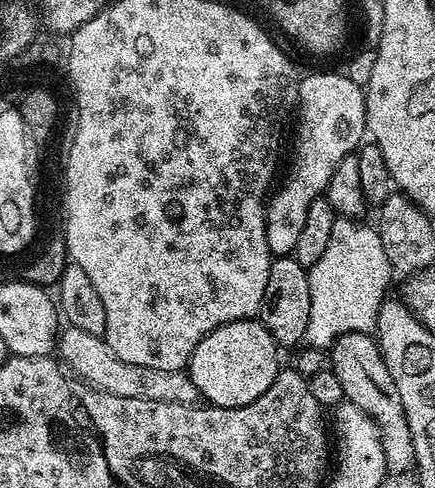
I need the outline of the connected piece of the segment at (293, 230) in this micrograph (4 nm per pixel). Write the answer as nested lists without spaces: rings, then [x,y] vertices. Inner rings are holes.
[[[345,72],[310,73],[307,77],[305,74],[298,86],[297,104],[298,138],[294,141],[294,158],[282,186],[273,190],[266,206],[268,247],[274,255],[293,254],[296,239],[304,231],[304,219],[308,219],[308,207],[325,194],[332,175],[336,175],[336,167],[363,144],[368,133],[363,86],[352,83]]]

